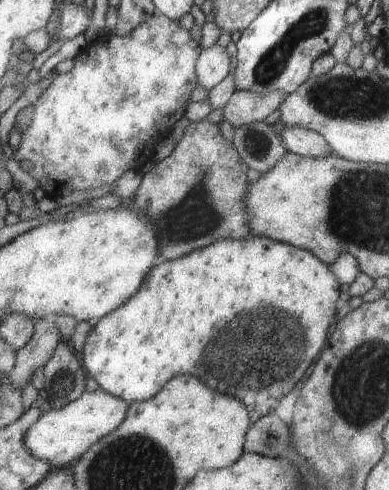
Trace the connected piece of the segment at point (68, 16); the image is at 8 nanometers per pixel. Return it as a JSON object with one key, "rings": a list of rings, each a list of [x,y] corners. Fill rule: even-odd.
{"rings":[[[84,3],[67,4],[66,6],[61,7],[61,11],[62,20],[60,20],[60,26],[58,26],[58,32],[56,32],[58,36],[56,36],[54,42],[57,42],[58,40],[63,40],[65,42],[76,38],[76,36],[80,36],[80,34],[85,35],[88,28],[90,28],[90,24],[92,24],[93,11],[90,10],[90,8],[87,8]]]}

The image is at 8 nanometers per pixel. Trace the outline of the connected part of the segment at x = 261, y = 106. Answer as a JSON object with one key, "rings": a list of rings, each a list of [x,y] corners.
{"rings":[[[237,90],[222,110],[222,119],[234,129],[242,124],[264,121],[284,102],[284,92],[276,90],[270,94],[255,94],[250,91]]]}

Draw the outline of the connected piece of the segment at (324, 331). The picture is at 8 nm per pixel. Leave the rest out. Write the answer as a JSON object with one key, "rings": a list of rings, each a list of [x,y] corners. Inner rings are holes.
{"rings":[[[248,235],[242,239],[221,239],[213,242],[210,246],[200,248],[178,258],[178,260],[162,260],[158,265],[150,270],[143,285],[140,286],[139,293],[134,294],[130,301],[127,301],[119,309],[106,314],[103,318],[92,322],[92,328],[86,336],[86,343],[82,351],[82,360],[84,368],[88,374],[96,379],[101,390],[109,394],[122,398],[129,404],[132,401],[146,401],[153,398],[164,386],[175,376],[181,374],[192,374],[200,382],[204,382],[210,390],[218,390],[220,394],[228,394],[238,398],[250,416],[250,424],[256,424],[264,416],[274,413],[278,408],[280,401],[287,394],[291,394],[294,386],[300,382],[300,379],[312,362],[318,359],[318,354],[322,346],[328,341],[328,328],[332,326],[336,313],[338,312],[337,300],[340,297],[340,286],[338,278],[324,262],[320,261],[312,252],[305,249],[295,248],[284,242],[264,237]]]}

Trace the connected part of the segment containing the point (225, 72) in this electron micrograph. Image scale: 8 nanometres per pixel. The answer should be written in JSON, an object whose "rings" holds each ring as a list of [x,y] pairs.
{"rings":[[[214,44],[204,48],[196,60],[196,77],[200,86],[211,91],[230,74],[229,52]]]}

